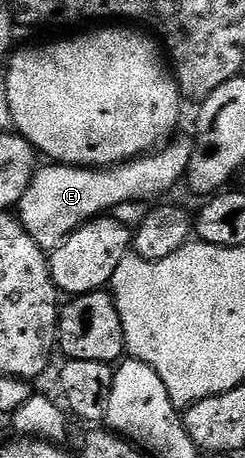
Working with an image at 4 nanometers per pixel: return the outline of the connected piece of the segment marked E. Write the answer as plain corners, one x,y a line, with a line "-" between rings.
174,140
164,143
154,154
144,154
114,168
72,168
57,163
47,166
51,168
40,167
19,199
17,219
23,223
29,238
33,238
44,252
51,253
73,230
97,216
110,213
118,204
159,196
178,180
180,183
187,174
192,141

